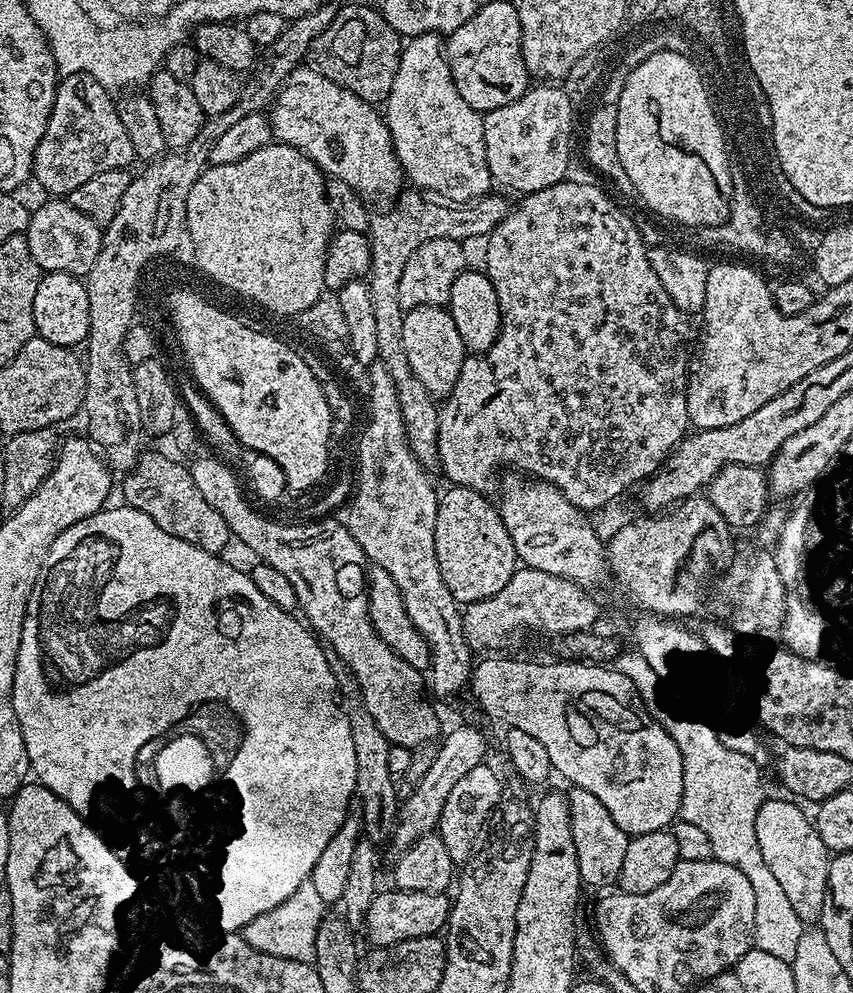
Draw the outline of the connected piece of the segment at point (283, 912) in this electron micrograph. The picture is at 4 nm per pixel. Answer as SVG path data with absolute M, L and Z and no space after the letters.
M311 879L304 880L286 902L282 902L274 910L266 910L266 914L258 914L242 930L246 942L254 946L254 950L262 950L262 954L274 954L287 960L311 961L316 955L316 939L318 926L326 915L326 906L322 897L317 894Z

